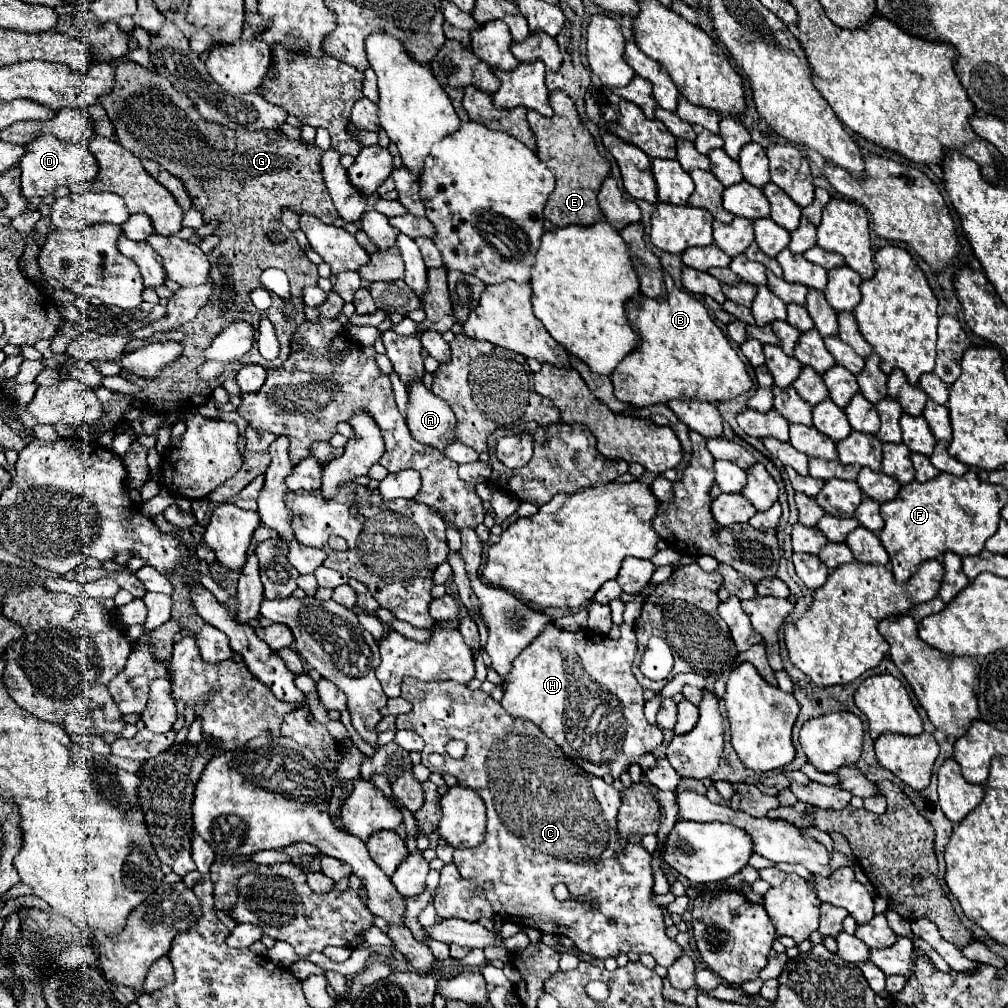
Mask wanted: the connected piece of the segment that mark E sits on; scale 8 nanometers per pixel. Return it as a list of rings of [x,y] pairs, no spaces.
[[[560,90],[550,92],[550,106],[554,110],[552,118],[544,118],[536,110],[528,110],[528,124],[536,136],[536,146],[538,146],[536,154],[540,156],[540,160],[548,164],[548,168],[556,176],[556,188],[546,202],[544,216],[554,226],[596,224],[602,220],[602,210],[598,206],[596,196],[602,180],[610,172],[610,162],[604,156],[600,156],[592,134],[582,126],[576,106],[566,92]]]

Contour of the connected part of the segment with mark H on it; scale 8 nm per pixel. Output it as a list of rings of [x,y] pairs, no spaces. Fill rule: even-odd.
[[[626,622],[620,624],[620,632],[622,636],[618,640],[610,640],[604,634],[586,634],[584,630],[566,632],[554,624],[548,624],[544,632],[540,632],[536,640],[532,640],[528,648],[516,656],[504,698],[500,700],[512,718],[534,722],[544,732],[544,736],[552,738],[562,748],[562,752],[584,772],[592,776],[612,774],[614,780],[620,780],[620,776],[628,772],[630,764],[638,762],[646,752],[654,752],[662,744],[662,730],[644,718],[644,688],[632,674],[636,634]]]

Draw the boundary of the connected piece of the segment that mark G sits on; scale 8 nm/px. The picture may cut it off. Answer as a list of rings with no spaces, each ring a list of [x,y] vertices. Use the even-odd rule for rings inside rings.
[[[126,60],[126,62],[118,62],[116,66],[116,76],[114,76],[114,88],[108,96],[102,96],[100,98],[100,104],[104,106],[104,110],[108,112],[108,118],[112,120],[114,128],[116,128],[116,134],[118,134],[118,140],[120,144],[134,152],[138,158],[150,158],[154,162],[158,162],[164,170],[168,170],[170,174],[178,176],[184,180],[186,184],[186,190],[188,194],[192,196],[192,204],[196,208],[202,208],[204,210],[204,222],[210,222],[210,220],[218,220],[220,226],[216,230],[216,234],[220,236],[220,244],[212,248],[212,252],[208,254],[208,260],[212,264],[210,268],[210,278],[216,282],[216,290],[214,294],[210,296],[210,300],[206,302],[204,308],[200,308],[200,312],[196,314],[196,318],[180,328],[174,328],[172,332],[164,332],[162,340],[176,340],[180,344],[184,344],[184,354],[178,362],[166,366],[160,374],[160,378],[154,378],[154,380],[148,380],[148,378],[138,378],[138,376],[130,376],[128,370],[122,370],[122,378],[134,382],[140,386],[140,394],[134,396],[134,400],[138,400],[138,406],[152,406],[156,412],[182,412],[182,410],[188,410],[188,408],[194,408],[194,406],[200,406],[204,404],[212,390],[216,386],[222,384],[222,380],[198,380],[198,372],[196,368],[200,366],[202,362],[202,350],[210,344],[210,340],[224,328],[228,326],[230,322],[234,320],[246,320],[250,322],[252,326],[258,326],[258,320],[262,316],[270,318],[274,328],[276,328],[276,336],[278,336],[278,342],[280,342],[280,356],[272,362],[264,360],[258,352],[256,346],[252,346],[252,350],[240,358],[240,360],[234,360],[234,364],[226,364],[224,368],[224,378],[234,378],[236,372],[240,370],[242,364],[260,364],[264,368],[276,368],[280,364],[286,362],[288,354],[290,354],[290,338],[292,338],[292,332],[302,324],[304,318],[304,312],[302,312],[302,290],[306,286],[312,286],[318,282],[318,268],[316,264],[312,264],[306,254],[302,252],[302,248],[297,243],[294,234],[288,228],[284,226],[274,226],[278,224],[280,220],[276,220],[280,216],[280,210],[282,208],[292,208],[294,212],[298,214],[304,214],[304,212],[310,212],[314,216],[318,216],[322,222],[334,222],[338,218],[338,210],[334,208],[334,202],[328,194],[328,188],[324,184],[324,178],[322,178],[322,166],[320,166],[320,160],[322,160],[322,150],[316,146],[316,144],[306,144],[302,140],[288,140],[286,134],[280,130],[280,132],[248,132],[248,130],[228,130],[224,126],[218,126],[218,124],[212,124],[212,122],[206,122],[198,112],[196,112],[196,106],[192,104],[192,100],[174,90],[174,86],[164,78],[164,76],[158,76],[156,72],[150,72],[146,68],[142,68],[140,64],[132,62],[132,60]],[[270,232],[280,232],[284,236],[284,242],[272,242],[268,238]],[[266,268],[280,268],[288,274],[288,280],[290,280],[290,302],[294,306],[294,318],[288,320],[286,314],[284,314],[284,302],[280,298],[274,298],[272,300],[272,306],[270,306],[270,312],[260,312],[252,302],[250,302],[250,292],[254,288],[260,288],[260,274],[266,270]]]

